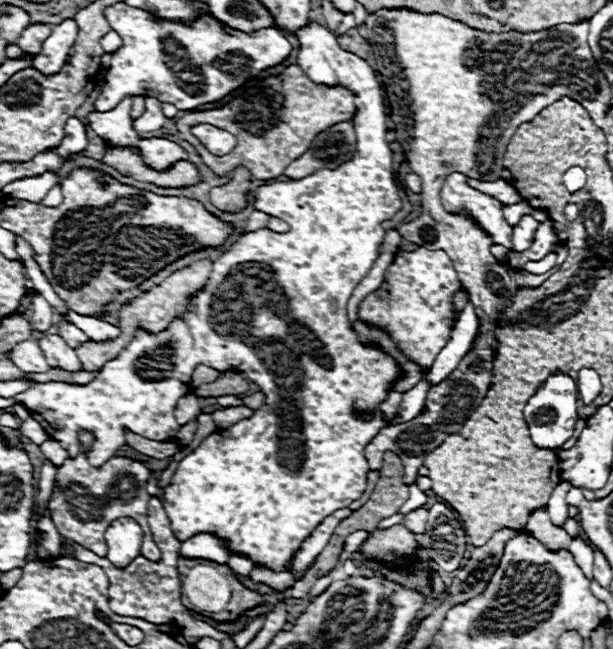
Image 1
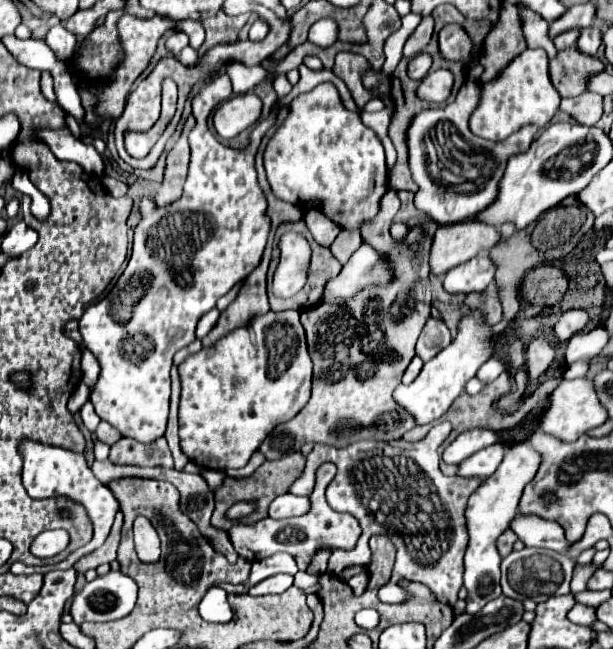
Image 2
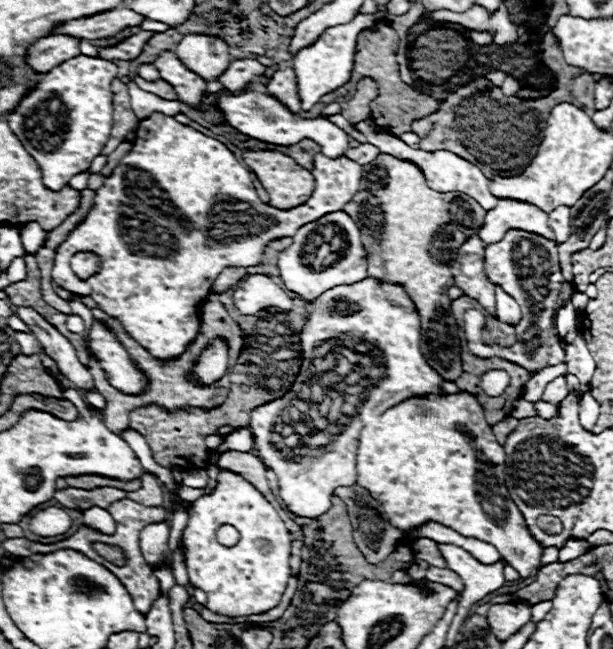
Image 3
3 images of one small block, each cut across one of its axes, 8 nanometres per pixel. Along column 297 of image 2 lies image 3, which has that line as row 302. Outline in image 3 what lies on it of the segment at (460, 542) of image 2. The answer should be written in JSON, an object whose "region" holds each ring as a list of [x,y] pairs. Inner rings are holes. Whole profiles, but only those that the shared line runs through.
{"region":[[[472,236],[456,250],[456,262],[452,266],[454,284],[474,300],[478,300],[486,312],[494,314],[494,284],[488,280],[484,270],[484,242],[478,236]]]}

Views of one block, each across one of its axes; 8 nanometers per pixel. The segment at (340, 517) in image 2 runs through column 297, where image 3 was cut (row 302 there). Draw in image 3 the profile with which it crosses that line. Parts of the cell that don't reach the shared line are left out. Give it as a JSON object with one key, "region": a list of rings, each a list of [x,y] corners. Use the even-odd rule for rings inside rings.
{"region":[[[510,228],[500,242],[486,246],[486,272],[494,284],[500,284],[522,308],[522,322],[518,324],[516,338],[518,342],[508,346],[510,354],[506,360],[524,366],[528,372],[542,370],[546,366],[558,364],[564,360],[564,350],[560,346],[556,330],[556,314],[562,302],[570,296],[570,282],[564,280],[558,264],[556,242],[538,236],[534,232]],[[526,344],[532,350],[532,360],[526,360]]]}

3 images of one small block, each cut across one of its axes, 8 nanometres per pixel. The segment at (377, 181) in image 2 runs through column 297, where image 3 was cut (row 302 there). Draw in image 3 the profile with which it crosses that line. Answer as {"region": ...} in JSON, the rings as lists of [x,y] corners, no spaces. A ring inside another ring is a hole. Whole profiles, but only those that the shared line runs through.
{"region":[[[156,112],[140,120],[132,150],[118,162],[114,172],[104,178],[104,186],[96,190],[88,216],[56,248],[52,278],[72,294],[92,296],[98,308],[122,322],[126,332],[158,358],[178,356],[198,334],[202,304],[218,274],[224,268],[260,264],[260,254],[274,238],[294,236],[300,226],[334,210],[342,210],[360,188],[362,166],[346,156],[334,160],[316,154],[312,174],[316,180],[312,196],[302,206],[278,210],[258,198],[252,186],[252,172],[244,168],[222,142],[176,122],[174,116]],[[76,252],[96,252],[100,260],[100,270],[88,280],[80,280],[70,268],[70,258]]]}

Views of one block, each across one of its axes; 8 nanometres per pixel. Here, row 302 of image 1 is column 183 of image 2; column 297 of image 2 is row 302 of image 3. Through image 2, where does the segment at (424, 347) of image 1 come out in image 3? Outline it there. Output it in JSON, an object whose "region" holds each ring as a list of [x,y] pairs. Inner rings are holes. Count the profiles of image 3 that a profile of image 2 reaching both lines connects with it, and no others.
{"region":[[[366,278],[364,282],[358,282],[356,286],[336,286],[324,294],[320,294],[318,298],[314,298],[310,302],[310,314],[308,320],[304,324],[304,330],[300,332],[300,344],[302,344],[302,366],[300,366],[300,374],[296,376],[292,390],[288,390],[282,398],[276,398],[272,402],[266,402],[262,406],[258,406],[252,414],[250,414],[250,430],[256,436],[256,444],[258,448],[254,450],[254,454],[258,454],[262,458],[262,462],[266,466],[270,466],[276,476],[278,476],[278,484],[280,484],[280,498],[284,500],[286,508],[298,516],[320,516],[324,514],[324,510],[330,508],[330,496],[338,486],[354,486],[356,484],[356,468],[354,468],[354,460],[356,460],[356,448],[358,448],[358,438],[360,438],[360,430],[370,422],[370,416],[378,416],[384,410],[408,400],[408,398],[420,398],[420,396],[444,396],[442,392],[442,384],[446,382],[424,358],[424,354],[420,352],[420,316],[416,314],[416,306],[412,302],[412,298],[408,296],[408,292],[404,290],[404,286],[400,284],[388,284],[388,282],[380,282],[376,278]]]}

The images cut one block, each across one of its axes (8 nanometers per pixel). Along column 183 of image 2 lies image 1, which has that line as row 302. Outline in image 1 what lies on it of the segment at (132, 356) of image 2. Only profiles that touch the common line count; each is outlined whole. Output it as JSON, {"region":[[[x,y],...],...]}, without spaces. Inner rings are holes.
{"region":[[[310,22],[286,34],[298,38],[298,64],[308,78],[318,84],[342,84],[356,94],[359,114],[353,118],[356,124],[353,156],[334,170],[320,168],[300,180],[270,180],[258,186],[250,194],[250,204],[256,210],[282,218],[288,222],[290,230],[278,234],[261,228],[244,234],[224,250],[222,258],[214,262],[212,274],[204,290],[196,296],[192,310],[176,318],[168,330],[160,334],[138,332],[130,346],[114,360],[106,362],[98,376],[86,386],[44,382],[16,396],[30,410],[32,418],[44,426],[48,436],[58,440],[70,456],[78,456],[80,452],[78,434],[92,432],[96,442],[88,450],[88,460],[100,466],[126,444],[126,430],[150,440],[174,438],[180,428],[174,418],[176,402],[190,392],[196,364],[214,370],[244,372],[266,394],[266,404],[250,418],[226,430],[216,430],[180,460],[170,486],[164,488],[162,504],[172,522],[172,532],[180,542],[200,532],[218,534],[230,540],[230,550],[234,554],[248,556],[256,564],[264,564],[272,570],[288,570],[290,556],[300,548],[304,538],[326,516],[346,508],[366,490],[366,474],[370,468],[364,458],[364,446],[380,428],[388,426],[378,406],[388,396],[392,382],[402,374],[402,368],[392,356],[358,338],[346,310],[352,290],[378,258],[378,248],[386,236],[380,222],[392,218],[402,208],[392,174],[392,150],[386,139],[388,128],[382,88],[370,64],[342,50],[336,36],[326,26]],[[354,412],[372,412],[374,418],[362,420]]]}

